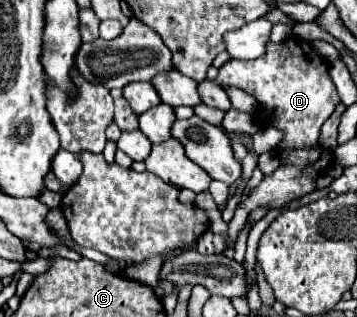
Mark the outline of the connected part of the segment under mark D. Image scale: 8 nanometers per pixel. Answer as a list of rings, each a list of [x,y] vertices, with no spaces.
[[[289,38],[283,44],[269,42],[267,52],[255,60],[229,60],[225,66],[219,68],[215,84],[223,88],[235,86],[251,94],[255,100],[261,102],[259,118],[273,120],[273,126],[285,132],[285,138],[277,146],[281,154],[281,166],[271,176],[263,178],[263,182],[245,200],[243,208],[235,210],[235,216],[229,222],[229,246],[233,246],[237,242],[239,230],[245,224],[245,218],[253,208],[263,204],[271,208],[281,208],[289,200],[315,190],[315,178],[333,160],[331,152],[323,150],[317,142],[319,130],[339,104],[339,96],[335,84],[327,74],[327,62],[315,54],[309,42],[299,42],[299,38]]]

